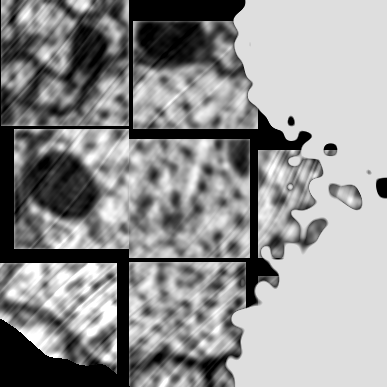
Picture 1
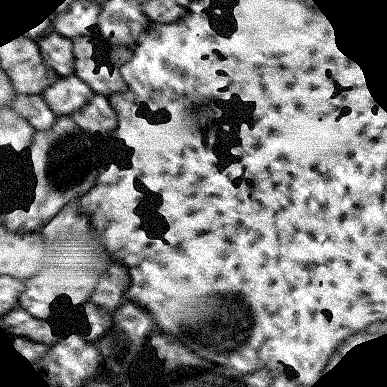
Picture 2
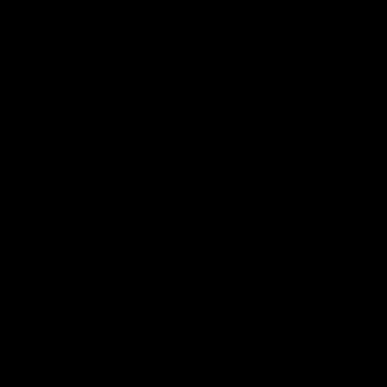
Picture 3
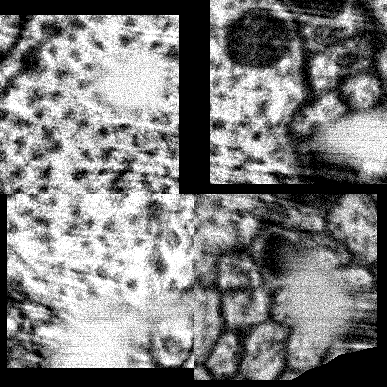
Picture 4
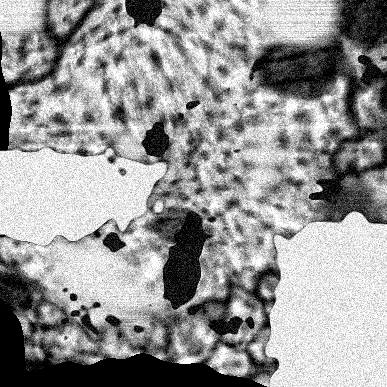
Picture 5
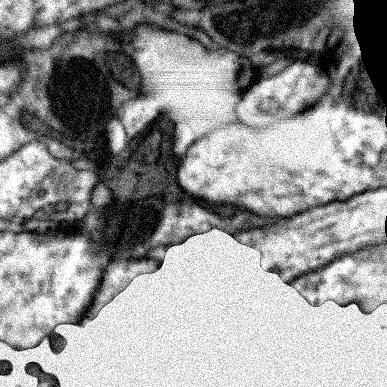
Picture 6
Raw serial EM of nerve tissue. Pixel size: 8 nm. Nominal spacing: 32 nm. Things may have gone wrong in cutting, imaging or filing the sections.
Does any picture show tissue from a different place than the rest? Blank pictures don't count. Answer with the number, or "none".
6

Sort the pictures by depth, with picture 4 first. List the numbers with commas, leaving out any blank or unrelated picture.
4, 2, 5, 1

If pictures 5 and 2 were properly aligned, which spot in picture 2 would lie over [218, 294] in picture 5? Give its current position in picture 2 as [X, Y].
[128, 70]

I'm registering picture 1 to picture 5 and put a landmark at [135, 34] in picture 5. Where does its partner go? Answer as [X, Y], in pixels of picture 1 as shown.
[161, 300]

